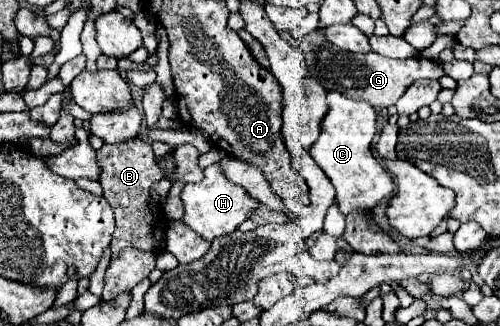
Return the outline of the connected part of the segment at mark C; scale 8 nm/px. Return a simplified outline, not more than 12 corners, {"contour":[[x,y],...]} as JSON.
{"contour":[[327,93],[309,155],[343,215],[391,199],[371,153],[375,109]]}

